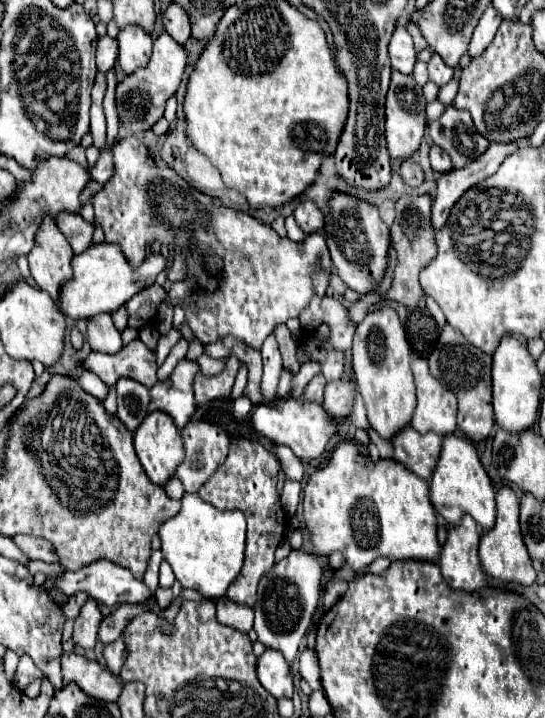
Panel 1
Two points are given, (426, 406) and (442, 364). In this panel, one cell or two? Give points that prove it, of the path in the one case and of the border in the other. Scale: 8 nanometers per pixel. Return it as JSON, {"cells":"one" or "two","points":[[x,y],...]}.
{"cells":"two","points":[[428,359],[430,373],[433,375],[433,378],[436,378],[447,390],[453,392],[457,397],[457,432]]}

